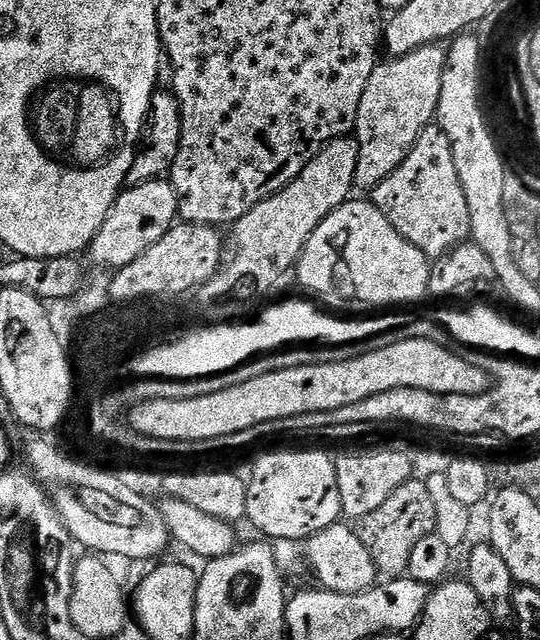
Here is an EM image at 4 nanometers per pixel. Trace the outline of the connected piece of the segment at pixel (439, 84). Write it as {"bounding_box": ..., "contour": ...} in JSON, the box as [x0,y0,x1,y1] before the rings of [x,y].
{"bounding_box":[355,43,446,191],"contour":[[[438,43],[419,47],[419,51],[411,51],[411,55],[382,60],[375,67],[375,71],[371,71],[371,79],[367,79],[367,91],[363,91],[363,99],[359,102],[355,130],[359,143],[359,167],[355,167],[355,186],[358,190],[371,191],[379,183],[383,183],[383,179],[387,179],[387,175],[398,169],[403,159],[407,159],[421,132],[434,124],[439,91],[443,87],[446,56],[446,46]]]}

